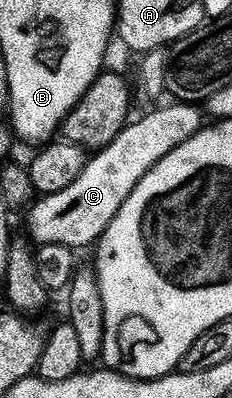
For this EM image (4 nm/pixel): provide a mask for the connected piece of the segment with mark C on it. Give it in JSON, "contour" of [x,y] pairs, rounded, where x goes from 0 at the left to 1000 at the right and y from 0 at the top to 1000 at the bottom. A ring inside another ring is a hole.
{"contour":[[[733,261],[750,264],[664,274],[621,286],[599,304],[547,309],[500,349],[483,349],[483,359],[418,377],[375,402],[362,430],[345,430],[345,440],[328,440],[328,450],[310,450],[276,480],[177,487],[108,538],[125,603],[164,616],[276,611],[323,631],[349,628],[349,616],[401,618],[616,440],[694,394],[724,389],[724,379],[875,322],[879,284],[849,261]]]}

